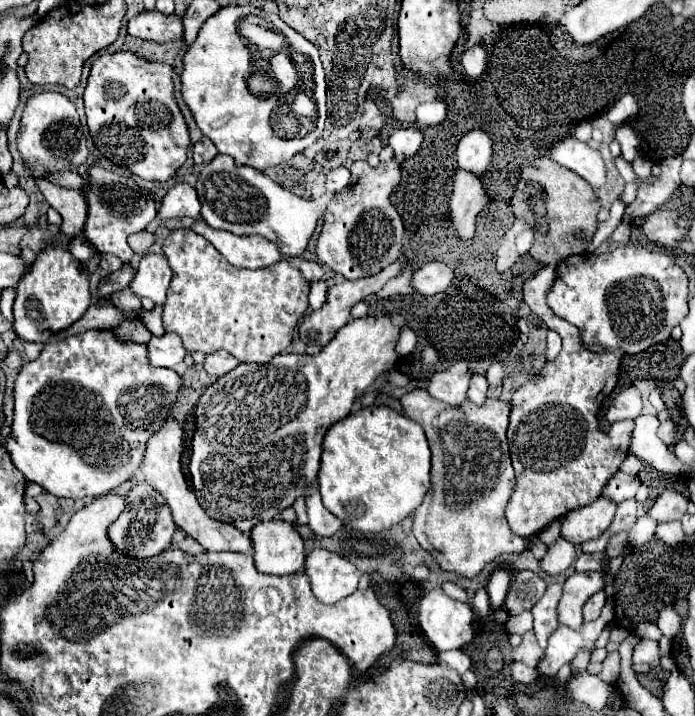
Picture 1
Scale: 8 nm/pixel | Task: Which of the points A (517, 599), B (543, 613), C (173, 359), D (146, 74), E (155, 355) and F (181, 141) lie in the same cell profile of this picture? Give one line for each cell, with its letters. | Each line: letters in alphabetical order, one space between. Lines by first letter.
A
B
C E
D F

